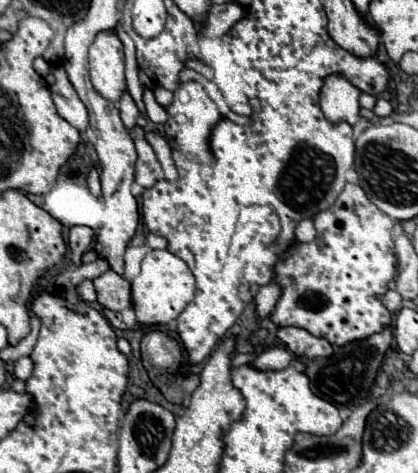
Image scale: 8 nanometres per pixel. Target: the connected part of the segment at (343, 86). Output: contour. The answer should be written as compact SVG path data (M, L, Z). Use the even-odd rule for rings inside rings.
M333 74L325 78L321 88L321 110L329 122L347 122L351 126L359 120L361 92L345 78Z

